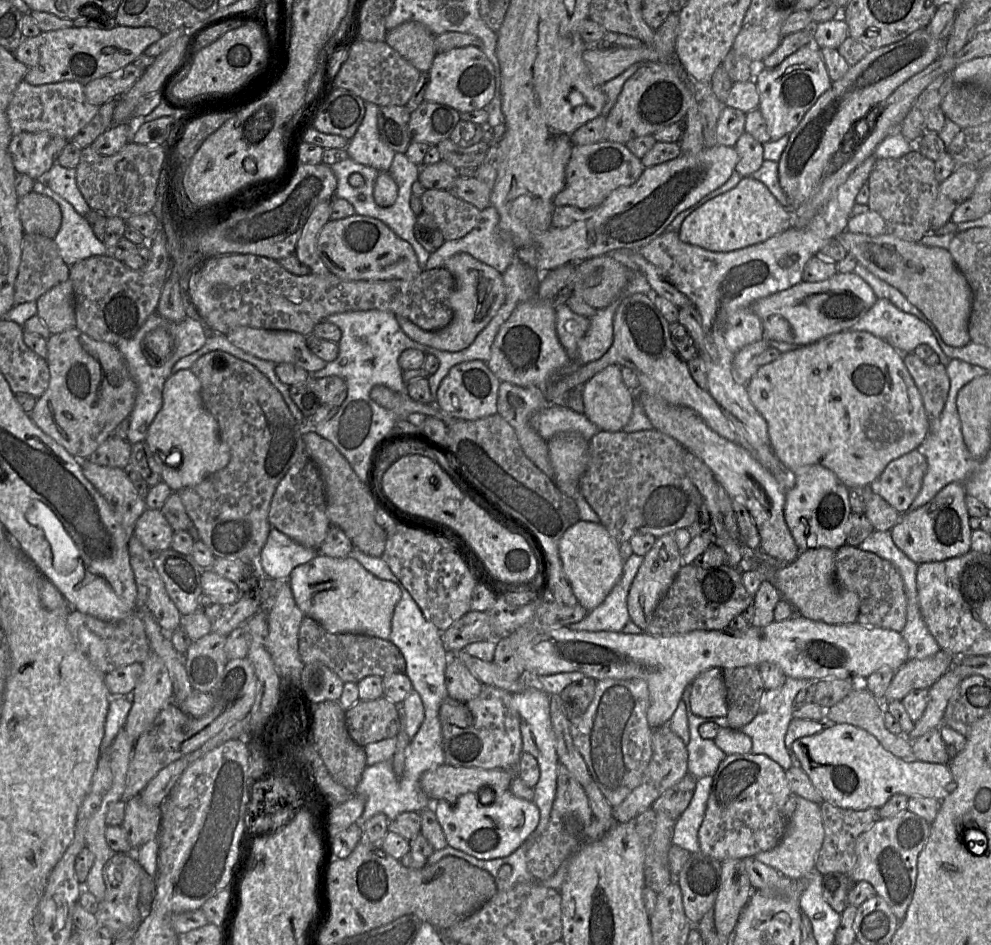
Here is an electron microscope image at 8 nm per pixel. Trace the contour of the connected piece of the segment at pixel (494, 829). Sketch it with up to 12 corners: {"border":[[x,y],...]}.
{"border":[[489,787],[433,804],[448,846],[513,853],[540,819],[534,801]]}

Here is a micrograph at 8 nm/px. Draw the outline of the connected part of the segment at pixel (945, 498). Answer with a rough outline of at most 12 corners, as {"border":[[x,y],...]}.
{"border":[[952,482],[889,531],[918,565],[969,552],[963,485]]}

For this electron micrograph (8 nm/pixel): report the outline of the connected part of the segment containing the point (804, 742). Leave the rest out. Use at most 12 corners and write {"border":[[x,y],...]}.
{"border":[[836,723],[791,752],[823,800],[942,801],[949,764],[907,762]]}

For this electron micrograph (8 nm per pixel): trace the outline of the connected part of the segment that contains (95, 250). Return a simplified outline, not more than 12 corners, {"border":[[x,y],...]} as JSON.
{"border":[[41,181],[33,192],[60,207],[53,239],[68,266],[106,255],[84,216]]}

